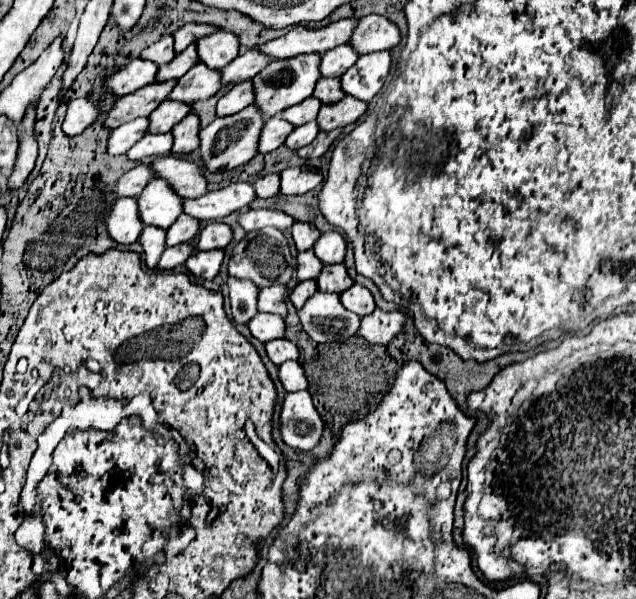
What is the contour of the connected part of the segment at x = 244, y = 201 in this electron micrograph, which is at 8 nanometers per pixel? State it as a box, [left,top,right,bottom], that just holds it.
[184,182,256,220]

